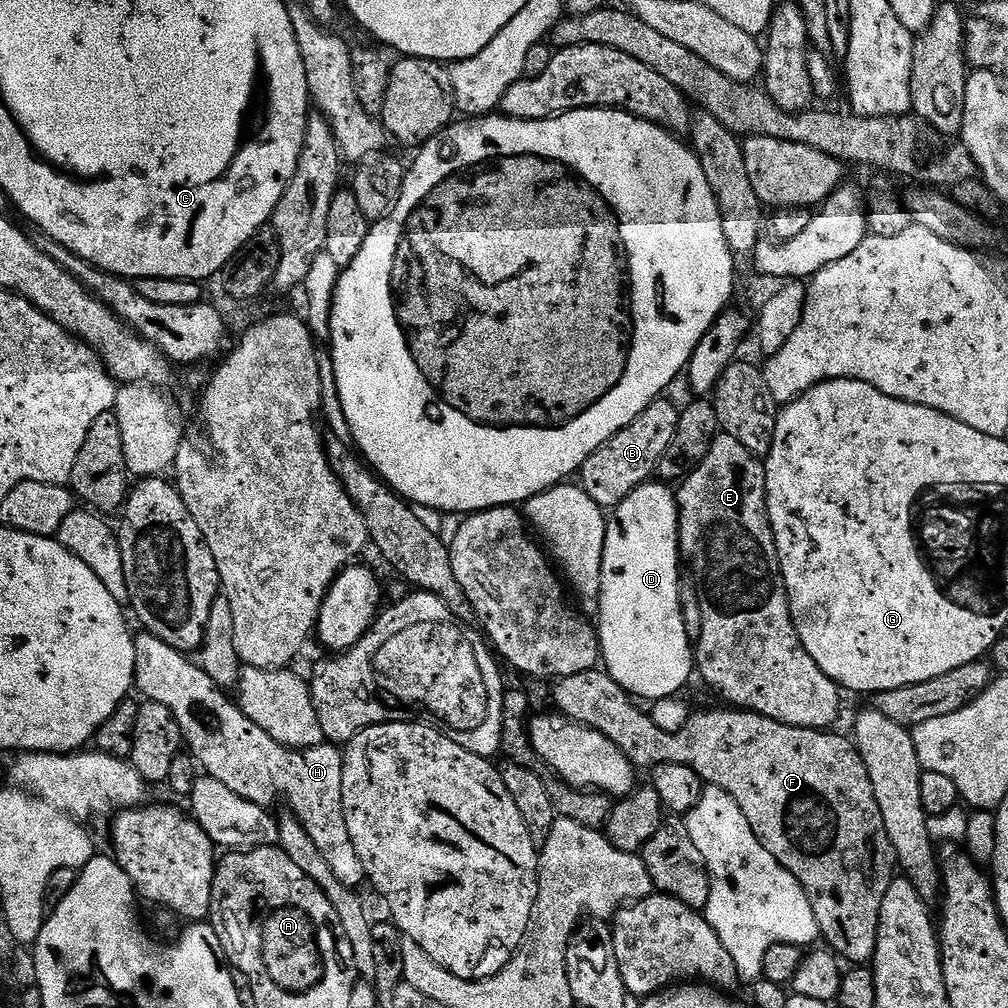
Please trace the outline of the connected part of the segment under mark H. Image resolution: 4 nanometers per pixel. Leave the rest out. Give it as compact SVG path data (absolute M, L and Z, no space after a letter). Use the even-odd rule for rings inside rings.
M141 631L139 635L135 637L136 641L136 682L134 685L135 691L141 692L141 697L144 700L153 700L158 702L162 706L166 706L166 710L170 710L170 714L174 714L174 718L178 722L178 726L182 730L184 735L184 743L187 751L196 760L197 765L207 775L218 778L218 782L222 782L222 786L226 786L226 790L230 790L234 794L238 794L238 798L246 798L246 802L254 802L258 806L262 806L266 809L273 807L272 803L276 799L285 800L288 803L287 811L291 815L296 816L302 822L302 826L306 830L306 834L310 834L310 838L314 838L314 846L318 846L318 850L322 854L322 858L326 858L326 862L330 866L330 870L334 870L334 878L338 878L338 882L342 882L347 888L356 890L359 889L359 884L365 883L366 877L364 874L364 867L362 862L358 858L358 854L354 850L354 842L350 842L350 830L346 830L346 814L344 813L344 807L342 806L342 770L344 769L344 753L335 744L329 744L327 742L320 745L316 745L313 748L306 748L297 750L294 748L286 748L280 745L266 732L262 730L262 727L258 726L252 720L248 719L248 716L240 708L239 703L228 701L229 693L221 690L219 686L215 684L209 676L200 667L199 663L195 659L189 658L185 653L174 650L174 646L166 646L166 642L162 642L162 638L157 636L151 636L146 631Z

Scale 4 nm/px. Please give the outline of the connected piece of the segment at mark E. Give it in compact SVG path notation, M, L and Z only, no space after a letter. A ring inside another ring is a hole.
M720 432L714 438L714 442L710 442L710 450L706 454L706 458L702 458L700 465L689 476L685 476L682 483L675 489L674 492L676 498L676 508L680 512L680 559L685 565L688 564L692 567L692 572L696 575L696 581L694 581L694 587L697 592L700 593L700 605L702 606L702 634L700 639L694 648L694 664L698 669L698 676L701 676L710 687L716 692L721 692L726 699L729 700L729 705L735 706L740 710L747 710L750 712L756 712L760 716L765 716L771 720L777 720L779 724L789 724L795 728L814 728L817 730L828 730L833 727L832 723L840 716L840 695L842 695L841 689L837 684L829 678L826 674L822 674L822 670L814 662L814 658L810 658L810 654L806 654L806 650L800 647L800 639L796 633L796 627L792 621L792 615L790 614L790 606L788 605L788 591L784 585L784 579L780 573L780 559L776 553L776 539L772 533L772 527L768 521L768 503L766 502L766 474L764 473L764 460L761 457L754 455L750 450L746 450L746 446L742 446L742 442L738 442L738 438L730 438L730 434Z

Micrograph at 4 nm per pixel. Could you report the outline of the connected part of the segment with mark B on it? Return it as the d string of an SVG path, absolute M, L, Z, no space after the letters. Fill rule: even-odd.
M657 398L630 426L618 430L603 448L586 458L578 473L579 487L598 507L614 510L633 490L653 479L662 454L666 454L666 446L670 446L670 438L674 438L674 430L678 430L679 417L677 405L672 405L668 398Z

